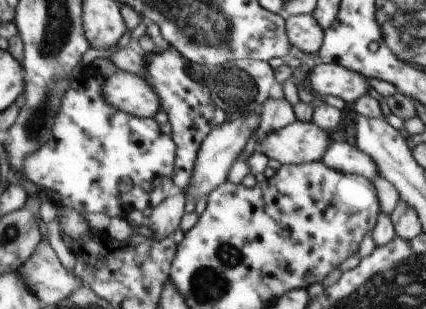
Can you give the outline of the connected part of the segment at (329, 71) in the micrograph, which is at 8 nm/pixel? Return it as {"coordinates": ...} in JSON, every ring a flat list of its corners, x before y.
{"coordinates":[[321,63,309,70,309,84,315,96,332,94,345,101,349,107,371,87,367,78,361,74,350,72,339,64]]}

